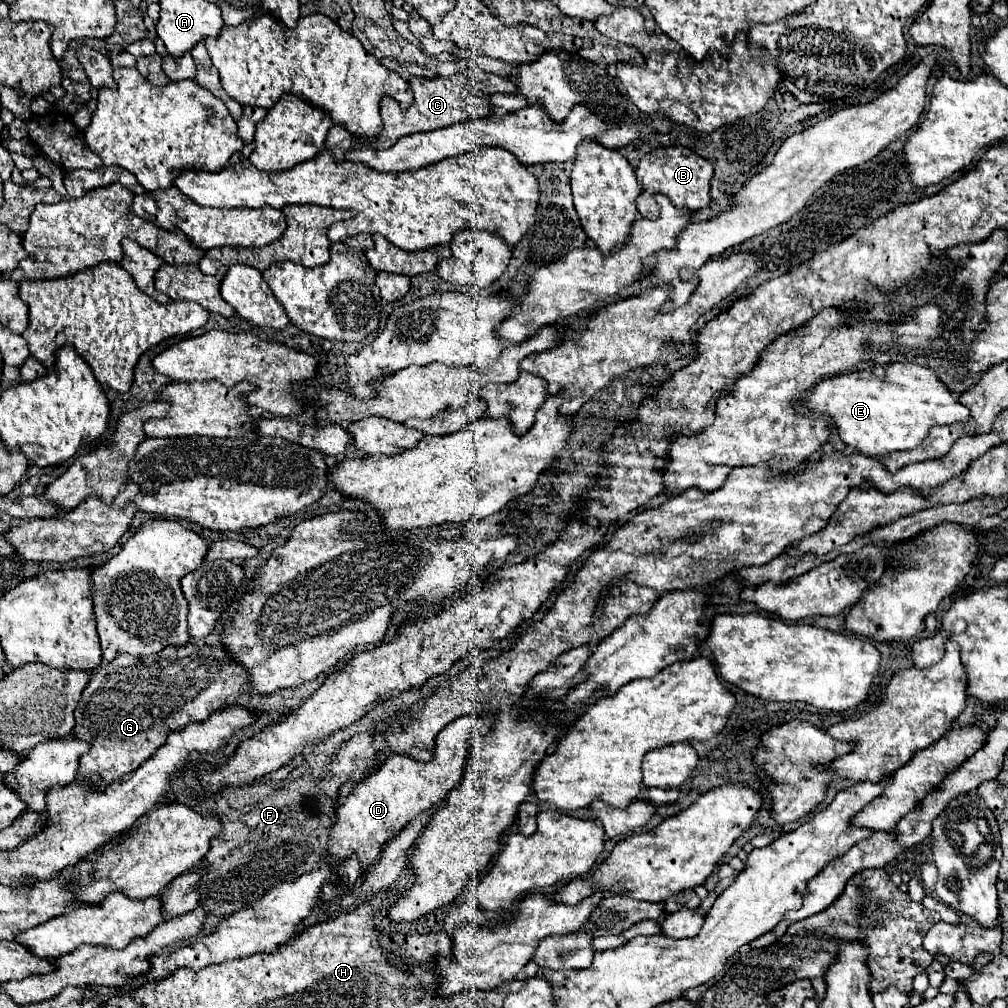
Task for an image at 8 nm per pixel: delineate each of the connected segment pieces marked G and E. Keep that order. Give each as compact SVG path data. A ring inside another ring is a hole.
M190 642L186 646L166 646L156 656L116 656L112 662L94 670L74 714L74 736L92 742L90 752L80 760L76 780L86 780L86 776L98 774L102 776L102 784L110 784L110 780L120 780L134 772L166 742L170 732L176 732L190 722L204 722L214 710L220 710L226 704L226 698L236 696L248 678L248 670L236 662L222 644L198 646L196 642Z
M906 360L826 378L814 388L806 406L830 414L842 442L876 460L882 460L896 450L920 446L936 424L970 420L970 410L958 402L934 370Z

